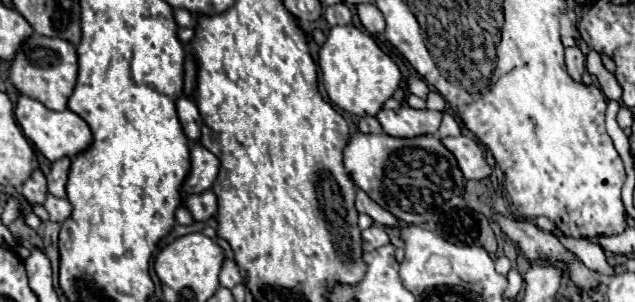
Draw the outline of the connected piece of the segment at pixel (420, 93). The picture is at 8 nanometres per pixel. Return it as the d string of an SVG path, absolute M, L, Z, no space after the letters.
M412 76L412 78L408 78L408 90L412 92L412 94L416 94L418 98L426 98L428 96L428 84L422 80L422 78L418 78L418 76Z

